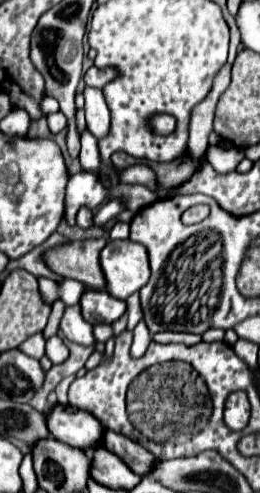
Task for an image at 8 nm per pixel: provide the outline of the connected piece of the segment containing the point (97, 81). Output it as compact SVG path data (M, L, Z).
M91 67L91 69L85 73L83 79L85 79L85 85L87 85L87 87L103 89L105 83L109 83L113 77L115 77L113 69L97 69L97 67Z

